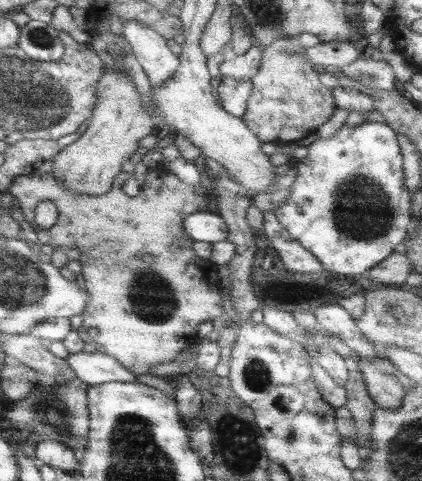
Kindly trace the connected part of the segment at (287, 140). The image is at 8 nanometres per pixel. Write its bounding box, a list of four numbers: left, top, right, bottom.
[241,38,334,144]

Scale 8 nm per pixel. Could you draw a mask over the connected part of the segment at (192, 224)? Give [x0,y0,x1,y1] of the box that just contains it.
[183,211,227,242]

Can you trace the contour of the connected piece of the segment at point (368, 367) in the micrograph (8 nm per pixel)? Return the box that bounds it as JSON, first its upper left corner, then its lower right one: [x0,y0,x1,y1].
[357,360,404,410]

